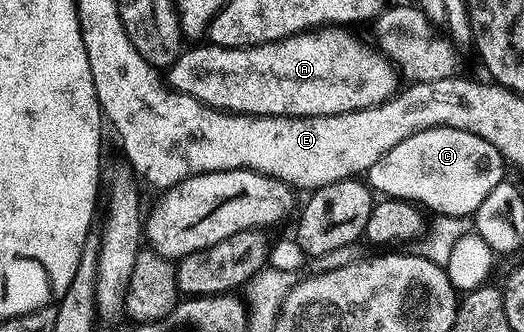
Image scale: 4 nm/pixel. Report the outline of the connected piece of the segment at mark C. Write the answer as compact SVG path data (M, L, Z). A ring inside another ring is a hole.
M435 127L406 137L386 153L366 173L373 192L389 199L407 199L409 203L441 215L475 216L478 205L494 185L505 182L506 160L490 141L469 131L453 127Z

